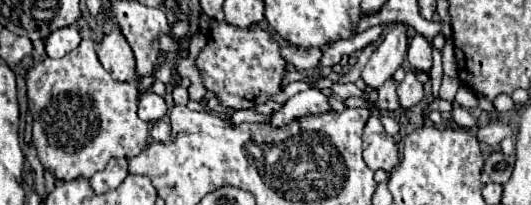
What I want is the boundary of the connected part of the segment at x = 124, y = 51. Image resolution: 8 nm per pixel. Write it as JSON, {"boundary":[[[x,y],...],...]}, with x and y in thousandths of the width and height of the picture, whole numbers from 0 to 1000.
{"boundary":[[[213,151],[194,180],[194,200],[183,229],[183,268],[190,317],[209,356],[217,395],[239,395],[239,405],[258,395],[250,249],[239,190],[224,151]]]}

